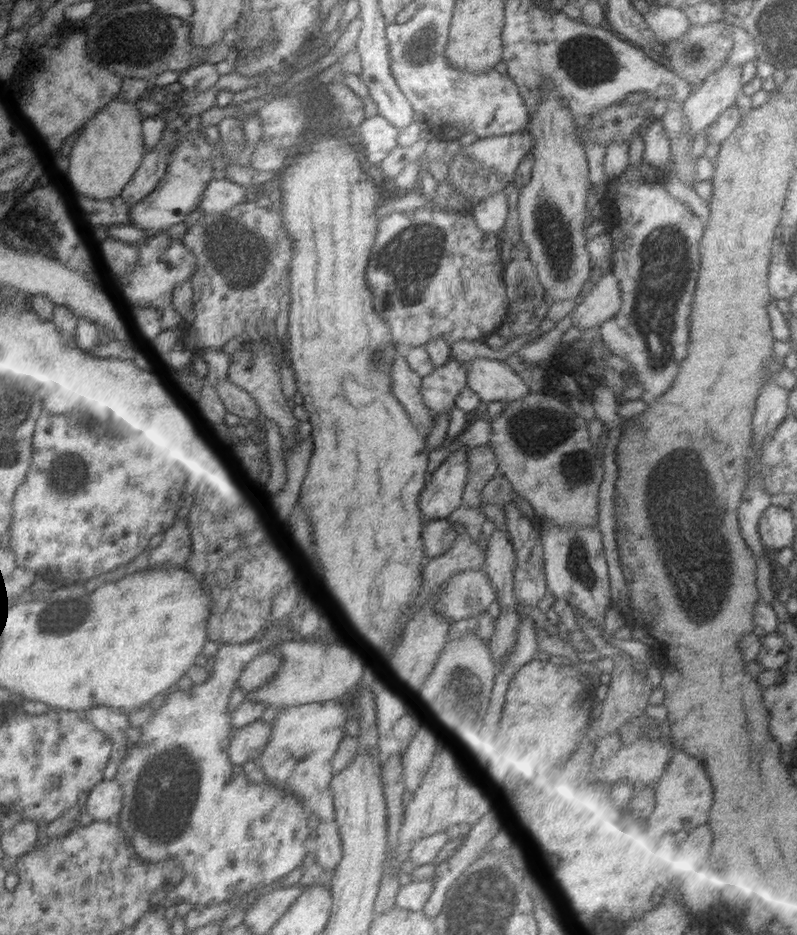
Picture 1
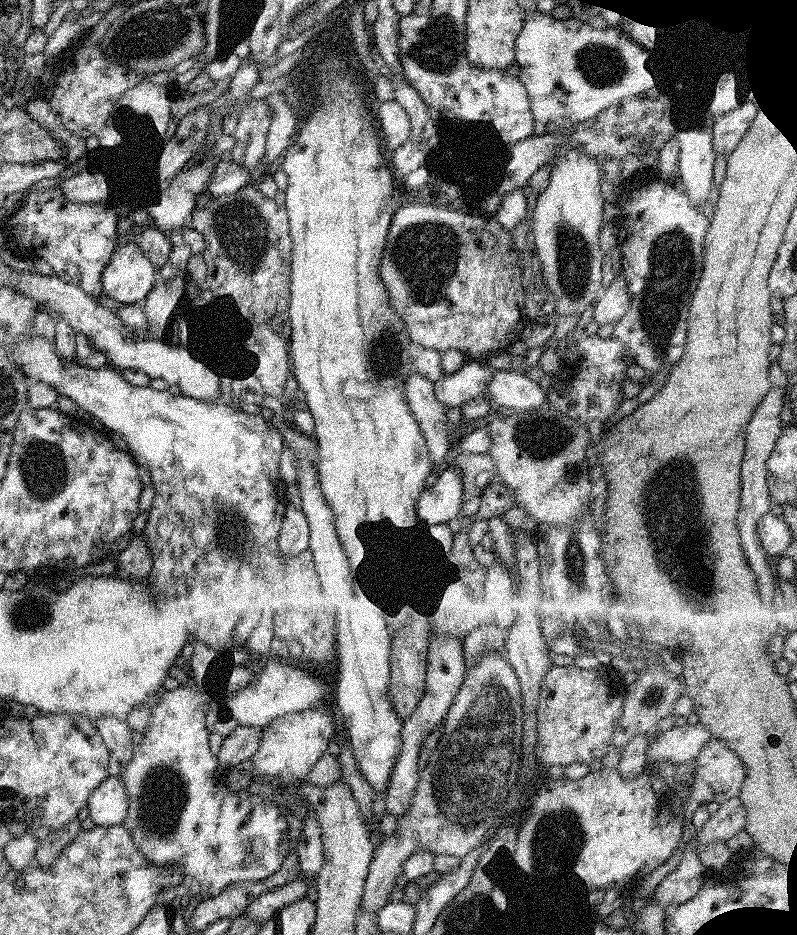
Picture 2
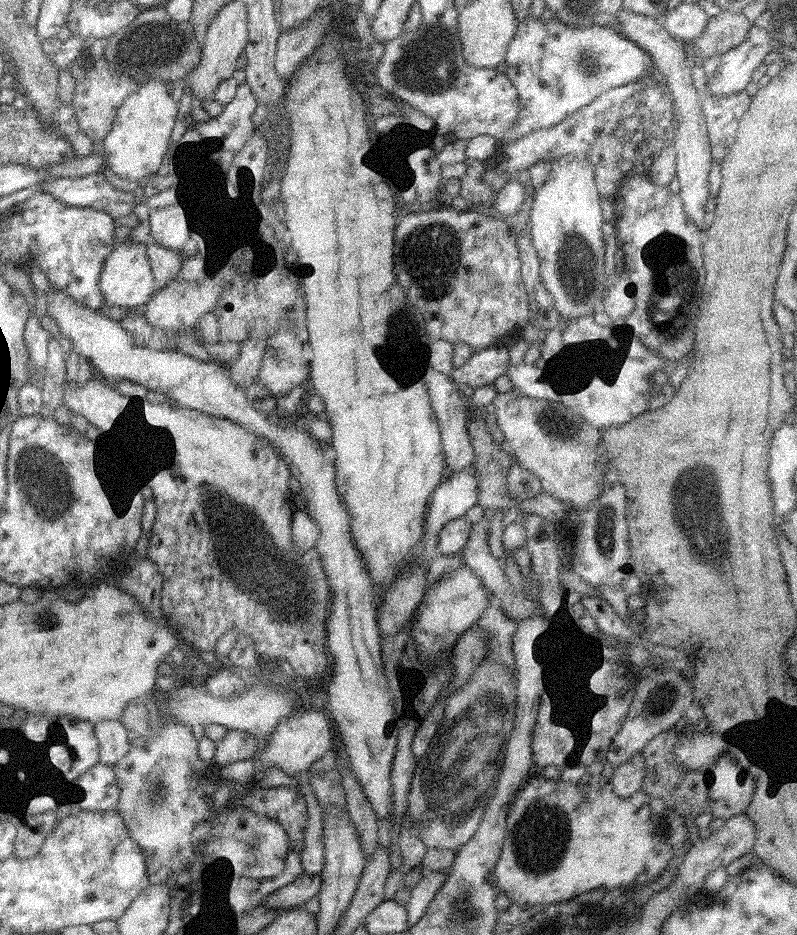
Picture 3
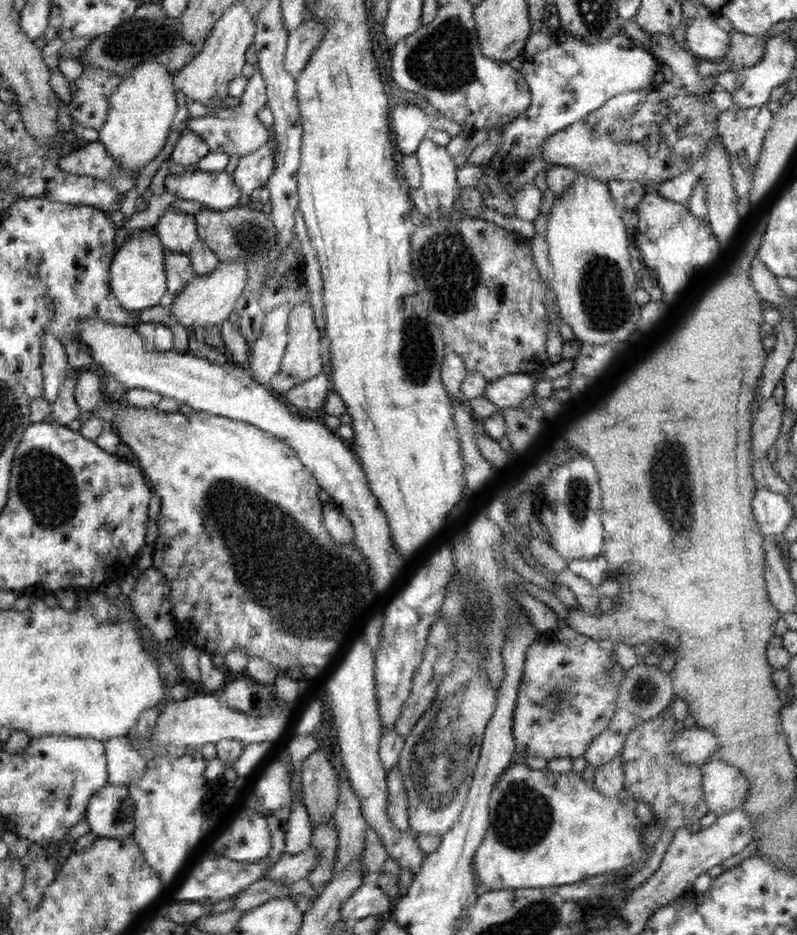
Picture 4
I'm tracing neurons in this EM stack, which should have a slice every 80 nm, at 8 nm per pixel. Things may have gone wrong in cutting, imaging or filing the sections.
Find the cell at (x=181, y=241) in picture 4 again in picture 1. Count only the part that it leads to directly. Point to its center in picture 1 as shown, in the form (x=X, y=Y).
(x=190, y=168)

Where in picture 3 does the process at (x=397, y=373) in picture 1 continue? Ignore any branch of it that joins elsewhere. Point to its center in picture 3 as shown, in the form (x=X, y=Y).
(x=447, y=397)

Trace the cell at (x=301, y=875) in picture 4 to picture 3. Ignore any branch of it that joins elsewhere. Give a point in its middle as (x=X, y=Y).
(x=307, y=886)

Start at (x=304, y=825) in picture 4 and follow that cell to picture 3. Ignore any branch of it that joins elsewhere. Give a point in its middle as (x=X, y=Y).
(x=313, y=856)

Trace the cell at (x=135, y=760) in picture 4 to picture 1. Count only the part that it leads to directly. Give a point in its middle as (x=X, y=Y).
(x=109, y=721)

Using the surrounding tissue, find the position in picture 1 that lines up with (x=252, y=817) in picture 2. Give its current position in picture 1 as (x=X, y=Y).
(x=266, y=813)

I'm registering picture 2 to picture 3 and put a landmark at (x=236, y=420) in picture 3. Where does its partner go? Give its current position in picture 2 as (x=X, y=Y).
(x=228, y=408)

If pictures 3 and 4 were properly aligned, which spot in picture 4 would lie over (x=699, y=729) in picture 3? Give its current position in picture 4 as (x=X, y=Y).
(x=681, y=726)

